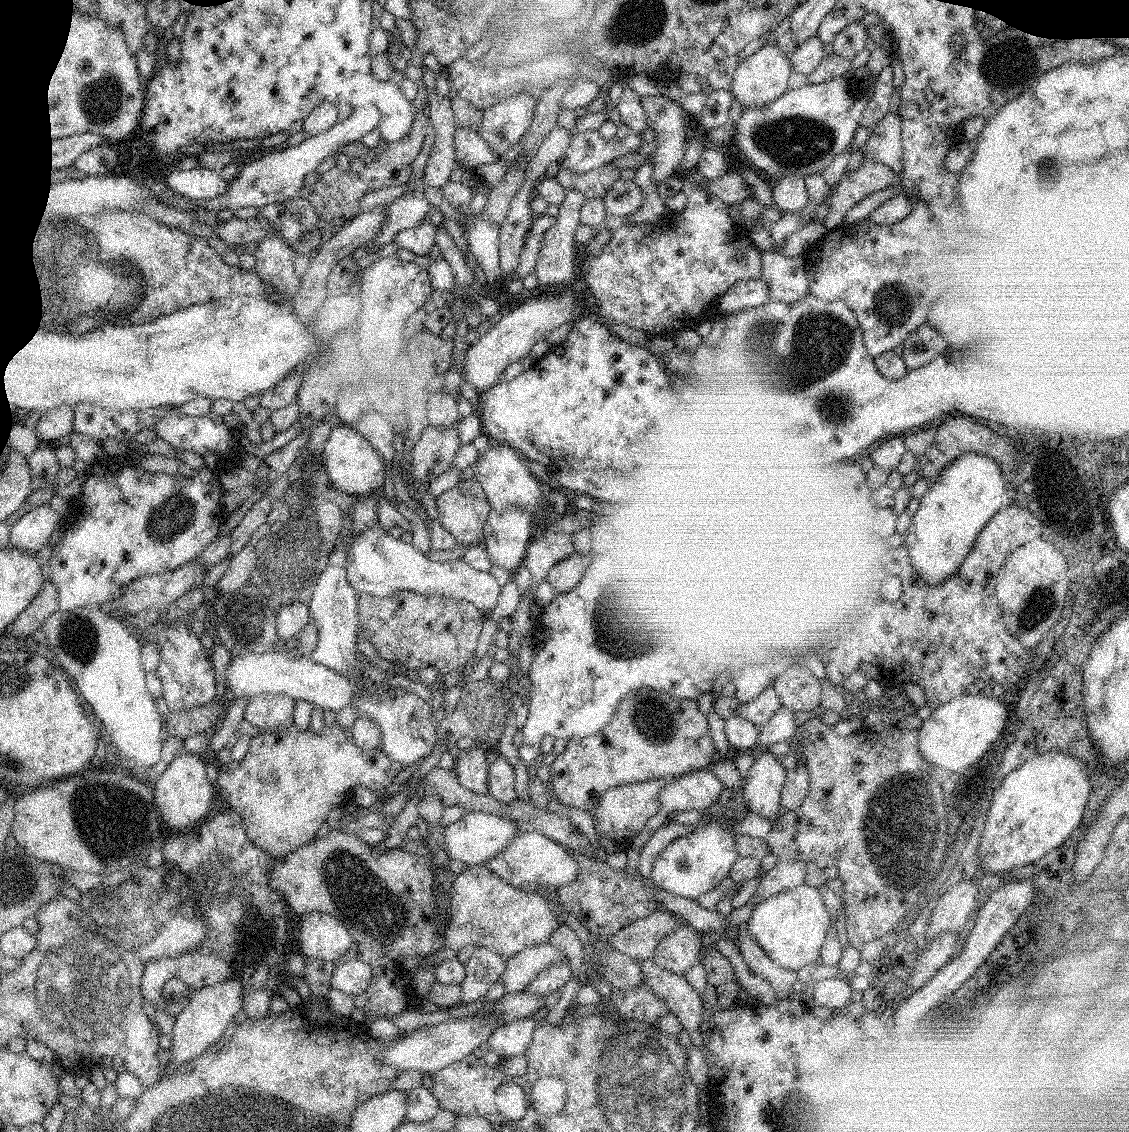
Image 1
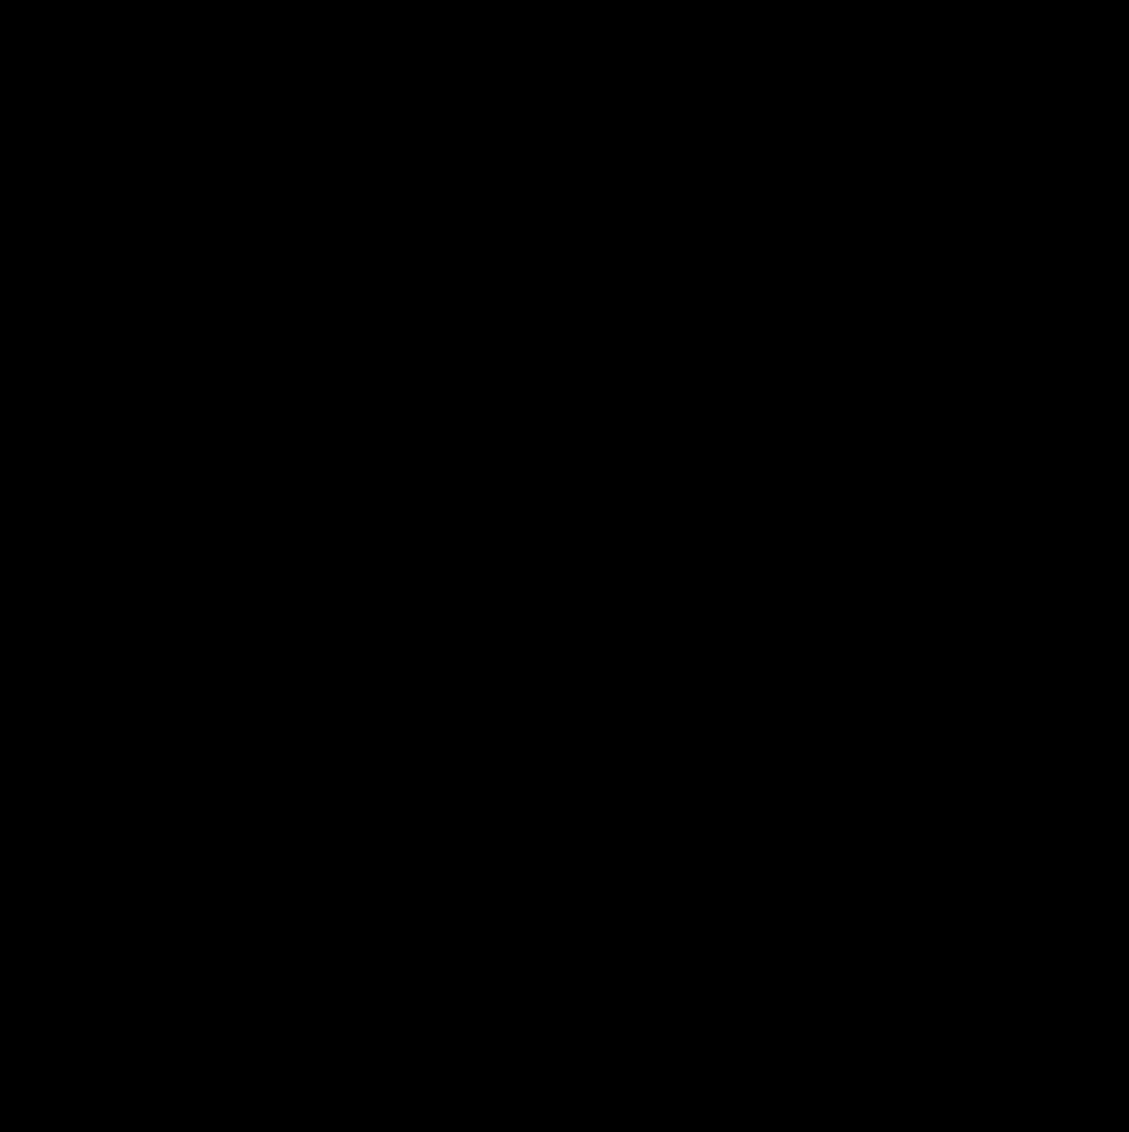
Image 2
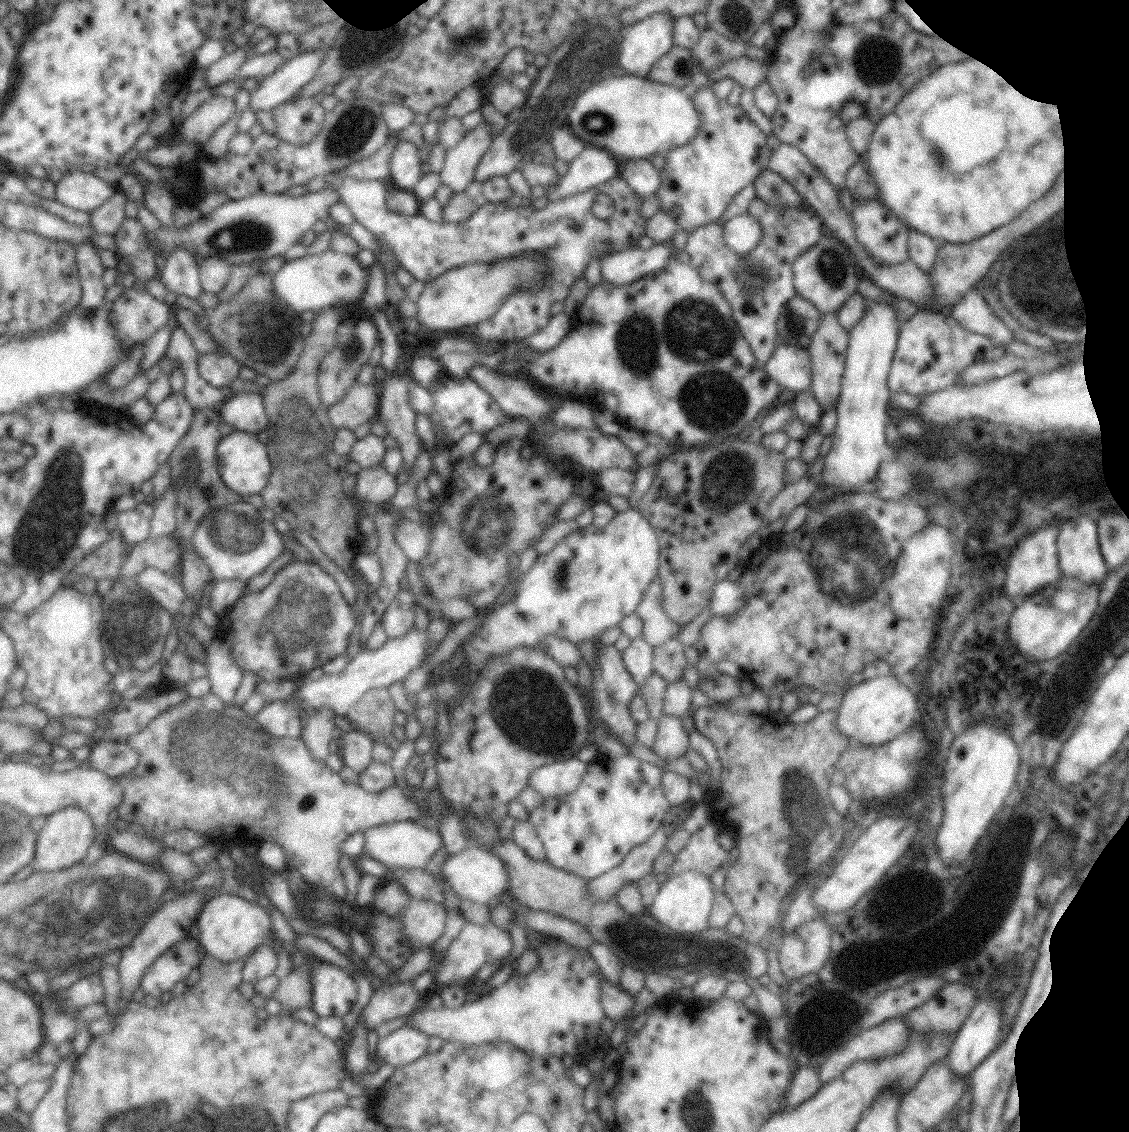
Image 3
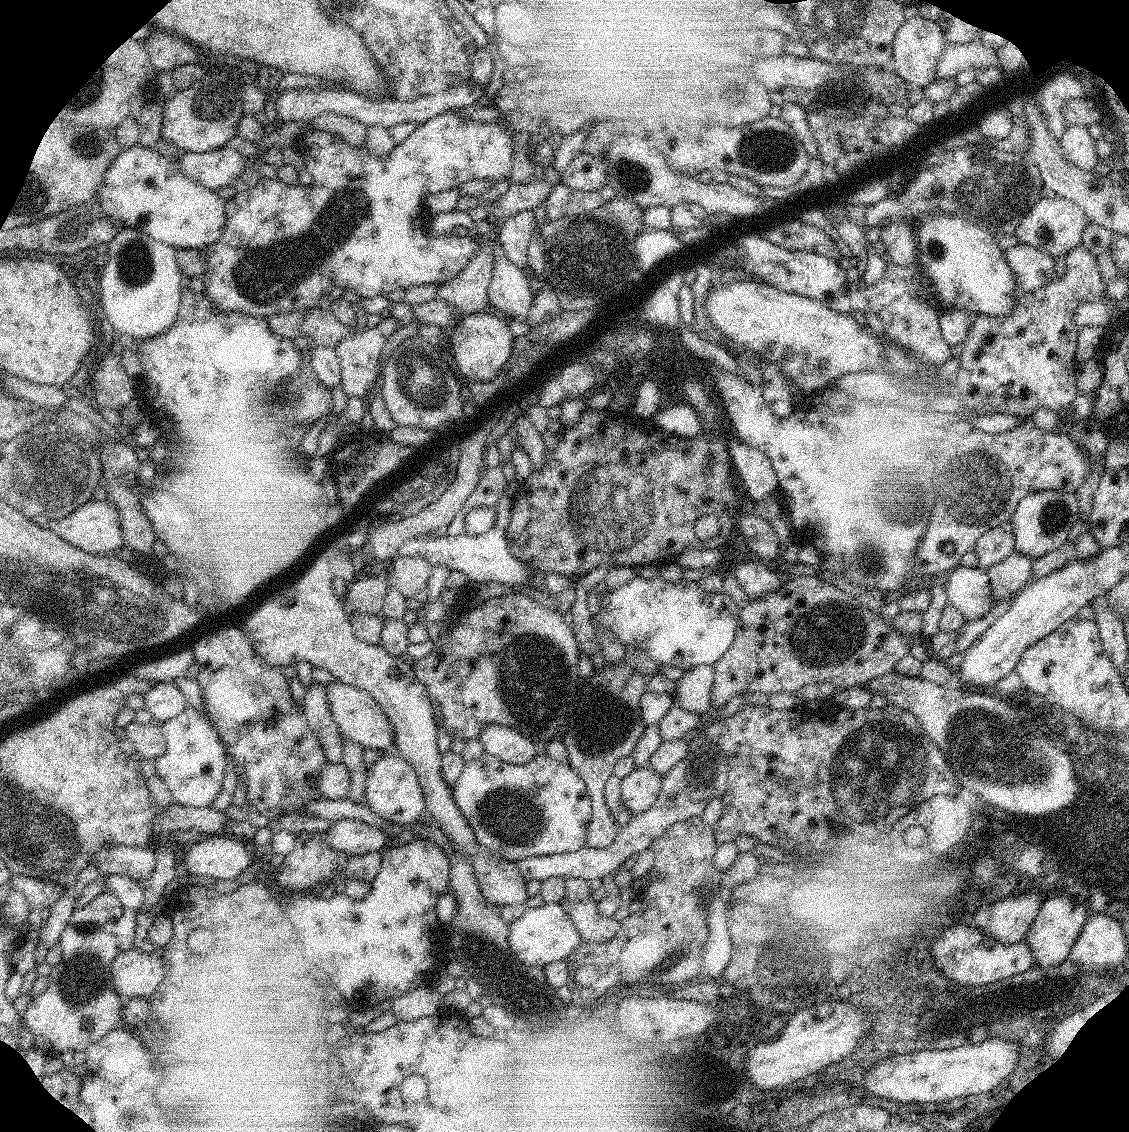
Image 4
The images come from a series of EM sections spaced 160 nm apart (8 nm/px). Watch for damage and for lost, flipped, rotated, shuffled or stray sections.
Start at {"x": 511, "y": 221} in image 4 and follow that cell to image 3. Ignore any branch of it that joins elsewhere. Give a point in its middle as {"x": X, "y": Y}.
{"x": 220, "y": 370}

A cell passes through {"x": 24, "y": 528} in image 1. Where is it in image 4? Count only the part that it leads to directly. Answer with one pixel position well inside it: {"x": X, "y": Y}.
{"x": 216, "y": 172}

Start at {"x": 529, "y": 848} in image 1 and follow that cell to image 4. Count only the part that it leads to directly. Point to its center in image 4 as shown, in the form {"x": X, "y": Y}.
{"x": 394, "y": 794}

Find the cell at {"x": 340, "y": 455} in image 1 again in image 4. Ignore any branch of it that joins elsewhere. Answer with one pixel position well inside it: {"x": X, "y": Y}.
{"x": 482, "y": 345}

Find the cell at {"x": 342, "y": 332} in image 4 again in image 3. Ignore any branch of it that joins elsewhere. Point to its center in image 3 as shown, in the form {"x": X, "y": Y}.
{"x": 107, "y": 562}

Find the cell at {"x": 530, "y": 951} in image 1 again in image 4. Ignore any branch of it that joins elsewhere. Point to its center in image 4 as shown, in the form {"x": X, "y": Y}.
{"x": 355, "y": 838}

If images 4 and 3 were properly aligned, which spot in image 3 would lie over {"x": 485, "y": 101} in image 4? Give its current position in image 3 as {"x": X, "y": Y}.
{"x": 107, "y": 277}

